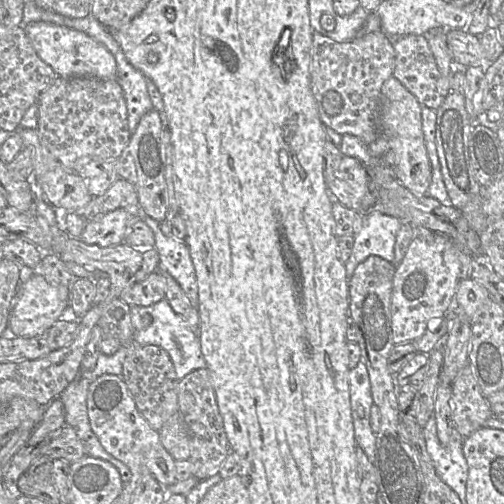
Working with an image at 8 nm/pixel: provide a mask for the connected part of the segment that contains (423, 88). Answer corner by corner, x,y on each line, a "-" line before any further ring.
404,35
393,39
393,75
416,97
422,106
437,110
450,91
450,80
439,69
426,35

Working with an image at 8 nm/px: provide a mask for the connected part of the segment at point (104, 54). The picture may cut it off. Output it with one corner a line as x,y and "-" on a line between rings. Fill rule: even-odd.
43,21
32,22
23,27
37,55
54,70
58,77
116,79
117,64
113,54
85,33

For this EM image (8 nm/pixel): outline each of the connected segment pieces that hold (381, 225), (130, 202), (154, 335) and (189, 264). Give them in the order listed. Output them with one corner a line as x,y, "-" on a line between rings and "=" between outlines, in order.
379,212
363,216
361,229
354,236
354,247
345,263
347,276
350,278
356,267
371,255
379,256
392,263
396,235
402,221
=
118,177
105,193
93,197
82,215
87,221
119,208
124,208
128,211
140,211
136,190
130,182
122,177
=
166,299
146,307
130,306
130,314
134,339
143,345
156,345
162,348
171,359
178,380
194,370
206,367
198,335
173,311
=
143,216
146,225
152,230
155,249
159,256
159,271
171,276
181,287
191,304
198,306
198,283
189,248
185,241
166,236
160,223

